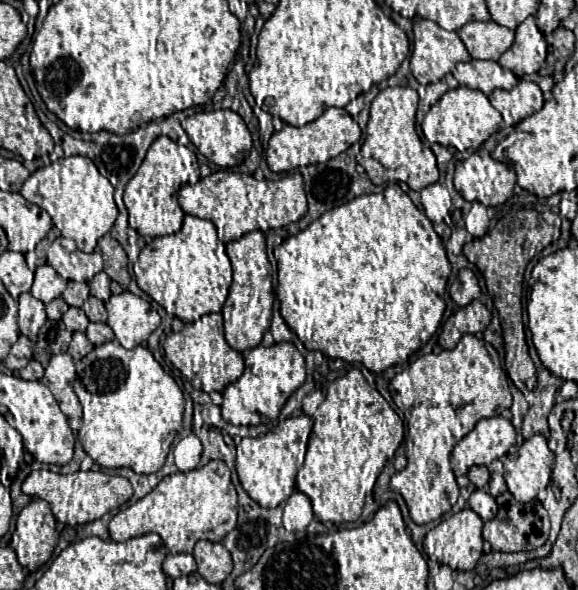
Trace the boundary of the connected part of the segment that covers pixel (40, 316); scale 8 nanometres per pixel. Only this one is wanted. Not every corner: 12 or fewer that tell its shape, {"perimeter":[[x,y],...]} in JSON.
{"perimeter":[[20,294],[20,332],[36,340],[46,322],[44,304]]}

